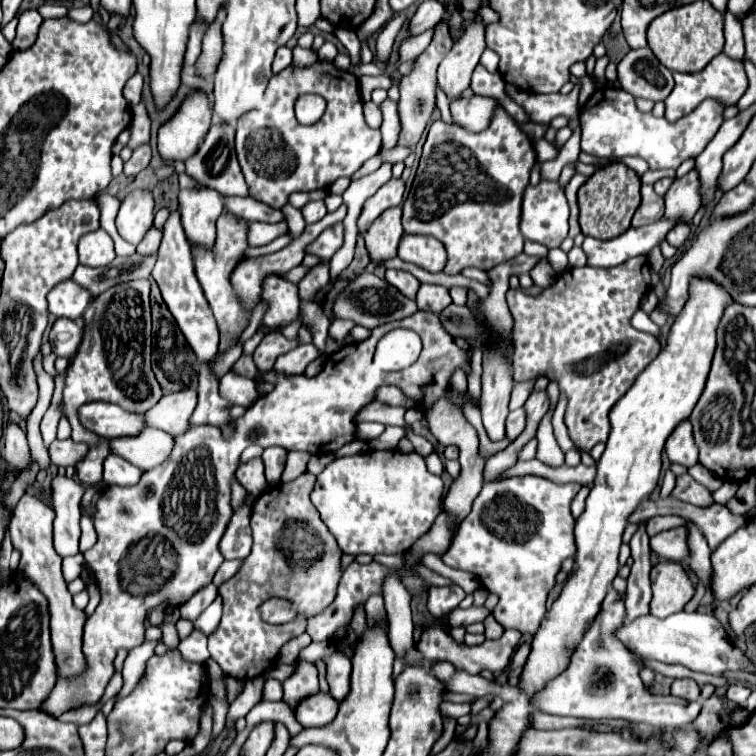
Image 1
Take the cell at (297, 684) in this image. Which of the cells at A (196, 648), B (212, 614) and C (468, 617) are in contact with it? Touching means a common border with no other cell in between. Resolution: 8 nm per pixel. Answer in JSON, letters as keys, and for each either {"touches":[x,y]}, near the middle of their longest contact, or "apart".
{"A":"apart","B":"apart","C":"apart"}

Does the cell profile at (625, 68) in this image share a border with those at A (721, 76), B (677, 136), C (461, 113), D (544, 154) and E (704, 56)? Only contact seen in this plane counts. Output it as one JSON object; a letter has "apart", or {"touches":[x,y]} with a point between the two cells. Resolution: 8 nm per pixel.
{"A":{"touches":[672,88]},"B":{"touches":[628,92]},"C":"apart","D":"apart","E":{"touches":[659,60]}}

